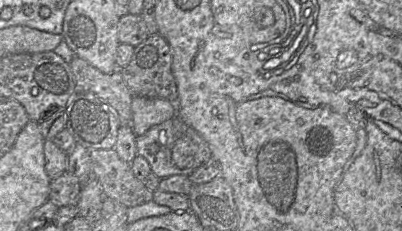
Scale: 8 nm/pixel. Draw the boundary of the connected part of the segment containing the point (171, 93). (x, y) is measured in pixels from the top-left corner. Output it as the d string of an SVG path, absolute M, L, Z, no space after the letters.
M160 34L149 35L135 46L129 64L121 69L122 77L133 96L162 98L177 101L178 89L172 71L172 54L167 40Z

